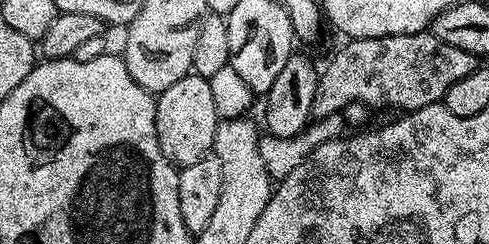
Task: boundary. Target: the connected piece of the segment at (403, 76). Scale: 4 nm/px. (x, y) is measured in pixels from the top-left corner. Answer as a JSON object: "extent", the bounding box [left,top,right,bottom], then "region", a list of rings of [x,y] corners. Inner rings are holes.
{"extent":[311,30,473,120],"region":[[[429,30],[417,34],[348,39],[346,43],[347,45],[327,65],[322,65],[311,111],[315,120],[325,118],[334,112],[342,113],[343,107],[354,100],[364,100],[371,108],[403,108],[399,110],[404,113],[421,110],[421,106],[440,103],[449,86],[453,86],[453,82],[461,82],[461,78],[465,78],[465,74],[469,74],[473,67],[471,55],[465,50],[457,50],[457,46],[441,42],[441,38],[437,38]]]}

